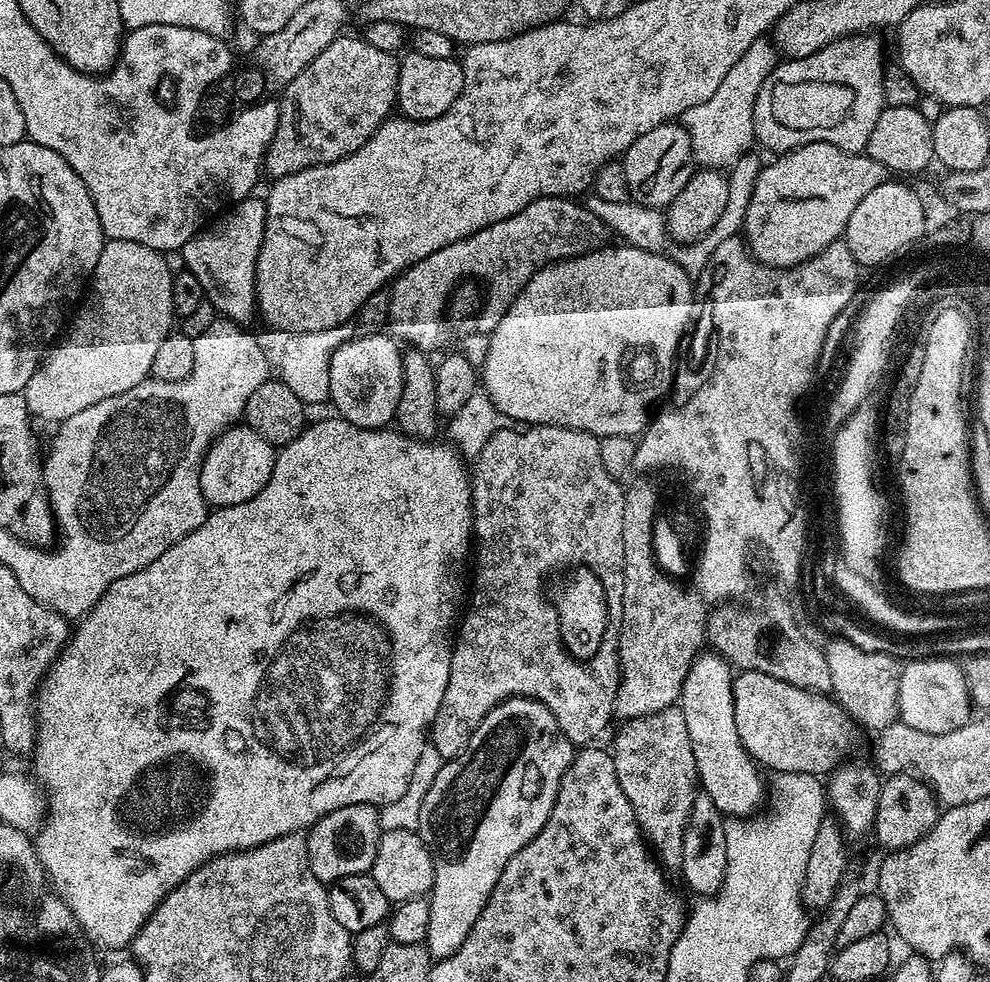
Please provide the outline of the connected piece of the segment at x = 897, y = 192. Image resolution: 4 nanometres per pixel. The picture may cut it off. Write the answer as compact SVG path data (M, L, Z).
M892 183L874 186L874 190L870 190L862 202L858 202L854 214L850 214L850 222L844 228L844 243L850 254L854 254L857 265L865 269L898 255L924 232L924 204L920 201L919 194L904 184Z

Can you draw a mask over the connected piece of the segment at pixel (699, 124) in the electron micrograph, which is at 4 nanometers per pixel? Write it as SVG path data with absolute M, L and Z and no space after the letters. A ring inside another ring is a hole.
M771 39L756 40L754 46L750 46L750 50L746 54L742 54L742 58L738 58L738 62L734 62L734 66L730 66L730 74L726 74L726 78L722 78L722 86L718 86L718 90L714 90L713 96L706 102L702 102L702 106L684 113L682 123L684 129L690 134L692 153L701 169L727 169L727 164L734 163L748 147L753 147L752 115L754 114L754 102L758 98L758 90L762 90L762 82L766 82L766 78L775 70L777 63L778 49Z

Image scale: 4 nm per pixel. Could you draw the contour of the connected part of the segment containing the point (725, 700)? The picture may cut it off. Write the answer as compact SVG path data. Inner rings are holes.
M701 654L690 666L690 674L686 674L678 706L686 718L686 728L690 730L699 787L725 817L748 818L764 800L764 780L756 761L746 746L742 746L734 722L733 679L733 669L723 656Z

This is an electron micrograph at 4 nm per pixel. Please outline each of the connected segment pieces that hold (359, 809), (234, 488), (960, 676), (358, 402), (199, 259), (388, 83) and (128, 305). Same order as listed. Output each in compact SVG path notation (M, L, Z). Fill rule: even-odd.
M374 804L342 806L326 814L306 832L310 870L325 882L367 873L374 862L374 854L378 854L381 831L380 808Z
M240 426L226 429L209 446L200 468L201 492L209 505L229 508L235 504L245 504L266 486L276 464L277 449L257 432Z
M955 659L907 661L899 669L898 683L899 719L914 730L926 730L926 734L950 734L950 730L958 730L967 724L973 715L974 701L968 694L964 669Z
M357 335L355 339L338 346L330 358L329 396L336 407L335 415L359 428L387 429L396 419L398 398L402 394L402 348L391 335Z
M253 194L244 200L236 201L219 217L221 220L217 224L209 223L195 236L191 236L182 249L183 267L190 274L194 274L198 282L202 282L205 301L209 305L213 304L221 317L235 321L240 326L247 325L247 320L252 315L255 317L258 312L256 263L264 241L266 218L264 200L258 196Z
M342 34L334 42L330 42L330 46L326 46L326 50L322 50L322 54L318 54L318 58L314 58L314 62L310 62L310 66L306 66L306 70L302 70L302 74L295 76L289 84L283 85L281 96L278 96L280 105L280 113L278 114L278 126L274 130L274 138L270 142L270 146L264 155L263 175L268 178L279 178L289 176L298 170L306 170L313 168L316 164L329 164L343 156L349 156L354 150L358 150L358 146L362 146L376 133L376 128L393 113L397 107L396 91L398 90L398 74L400 73L400 60L393 53L386 50L378 50L378 46L374 46L369 40L361 38L359 35L348 36Z
M125 239L105 241L98 264L89 281L79 312L70 328L41 359L39 367L26 382L23 398L28 407L29 417L59 422L95 402L116 397L132 389L151 375L154 357L162 342L173 329L173 269L166 262L167 257L152 247Z

